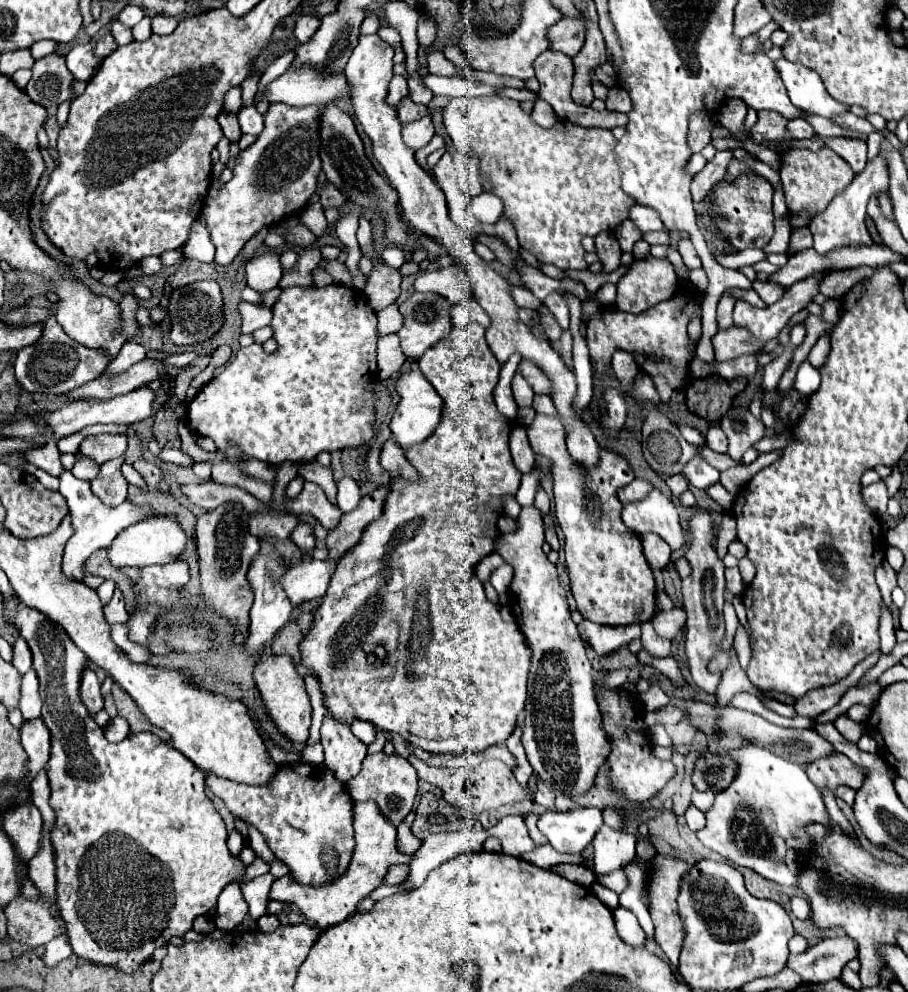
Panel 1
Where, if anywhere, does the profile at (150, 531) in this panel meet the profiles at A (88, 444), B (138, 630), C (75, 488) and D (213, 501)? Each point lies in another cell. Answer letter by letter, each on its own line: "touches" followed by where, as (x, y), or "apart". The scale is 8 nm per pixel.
A: apart
B: touches (160, 564)
C: touches (129, 526)
D: apart

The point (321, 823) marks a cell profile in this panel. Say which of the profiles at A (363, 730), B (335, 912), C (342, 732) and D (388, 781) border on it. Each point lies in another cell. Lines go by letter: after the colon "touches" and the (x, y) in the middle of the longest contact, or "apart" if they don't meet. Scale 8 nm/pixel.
A: apart
B: touches (348, 864)
C: touches (333, 774)
D: touches (348, 792)

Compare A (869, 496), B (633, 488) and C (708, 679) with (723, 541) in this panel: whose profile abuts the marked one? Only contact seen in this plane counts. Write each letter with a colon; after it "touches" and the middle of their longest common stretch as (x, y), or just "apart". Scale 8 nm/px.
A: apart
B: apart
C: touches (715, 537)

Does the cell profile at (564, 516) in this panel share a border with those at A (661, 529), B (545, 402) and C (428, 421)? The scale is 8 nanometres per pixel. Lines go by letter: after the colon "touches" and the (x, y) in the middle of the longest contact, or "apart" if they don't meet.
A: touches (624, 524)
B: touches (547, 414)
C: apart

